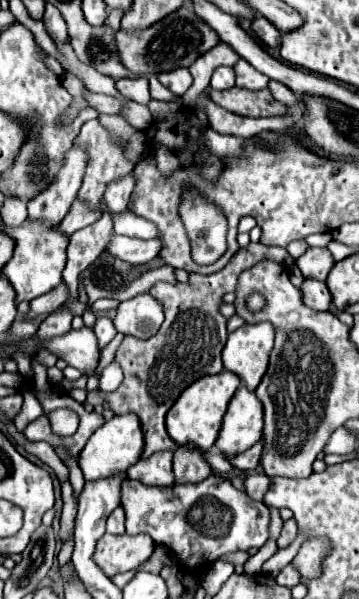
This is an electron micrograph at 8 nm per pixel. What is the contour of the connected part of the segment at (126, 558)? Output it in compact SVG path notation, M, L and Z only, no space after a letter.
M102 535L92 559L98 567L114 577L116 573L126 573L130 569L140 567L140 563L148 561L154 551L154 541L150 535Z

